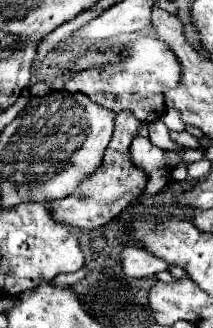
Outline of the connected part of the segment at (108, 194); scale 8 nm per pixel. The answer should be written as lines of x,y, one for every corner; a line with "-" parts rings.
122,111
122,113
116,113
114,123
116,123
114,135
104,153
102,165
92,175
84,177
84,181
80,181
78,191
70,193
64,199
50,203
50,215
56,223
82,227
82,229
102,227
108,221
112,221
116,215
120,215
120,211
124,211
128,207
128,203
134,201
144,191
144,187
148,183
148,173
138,169
130,157
130,143
138,135
140,121
130,111

